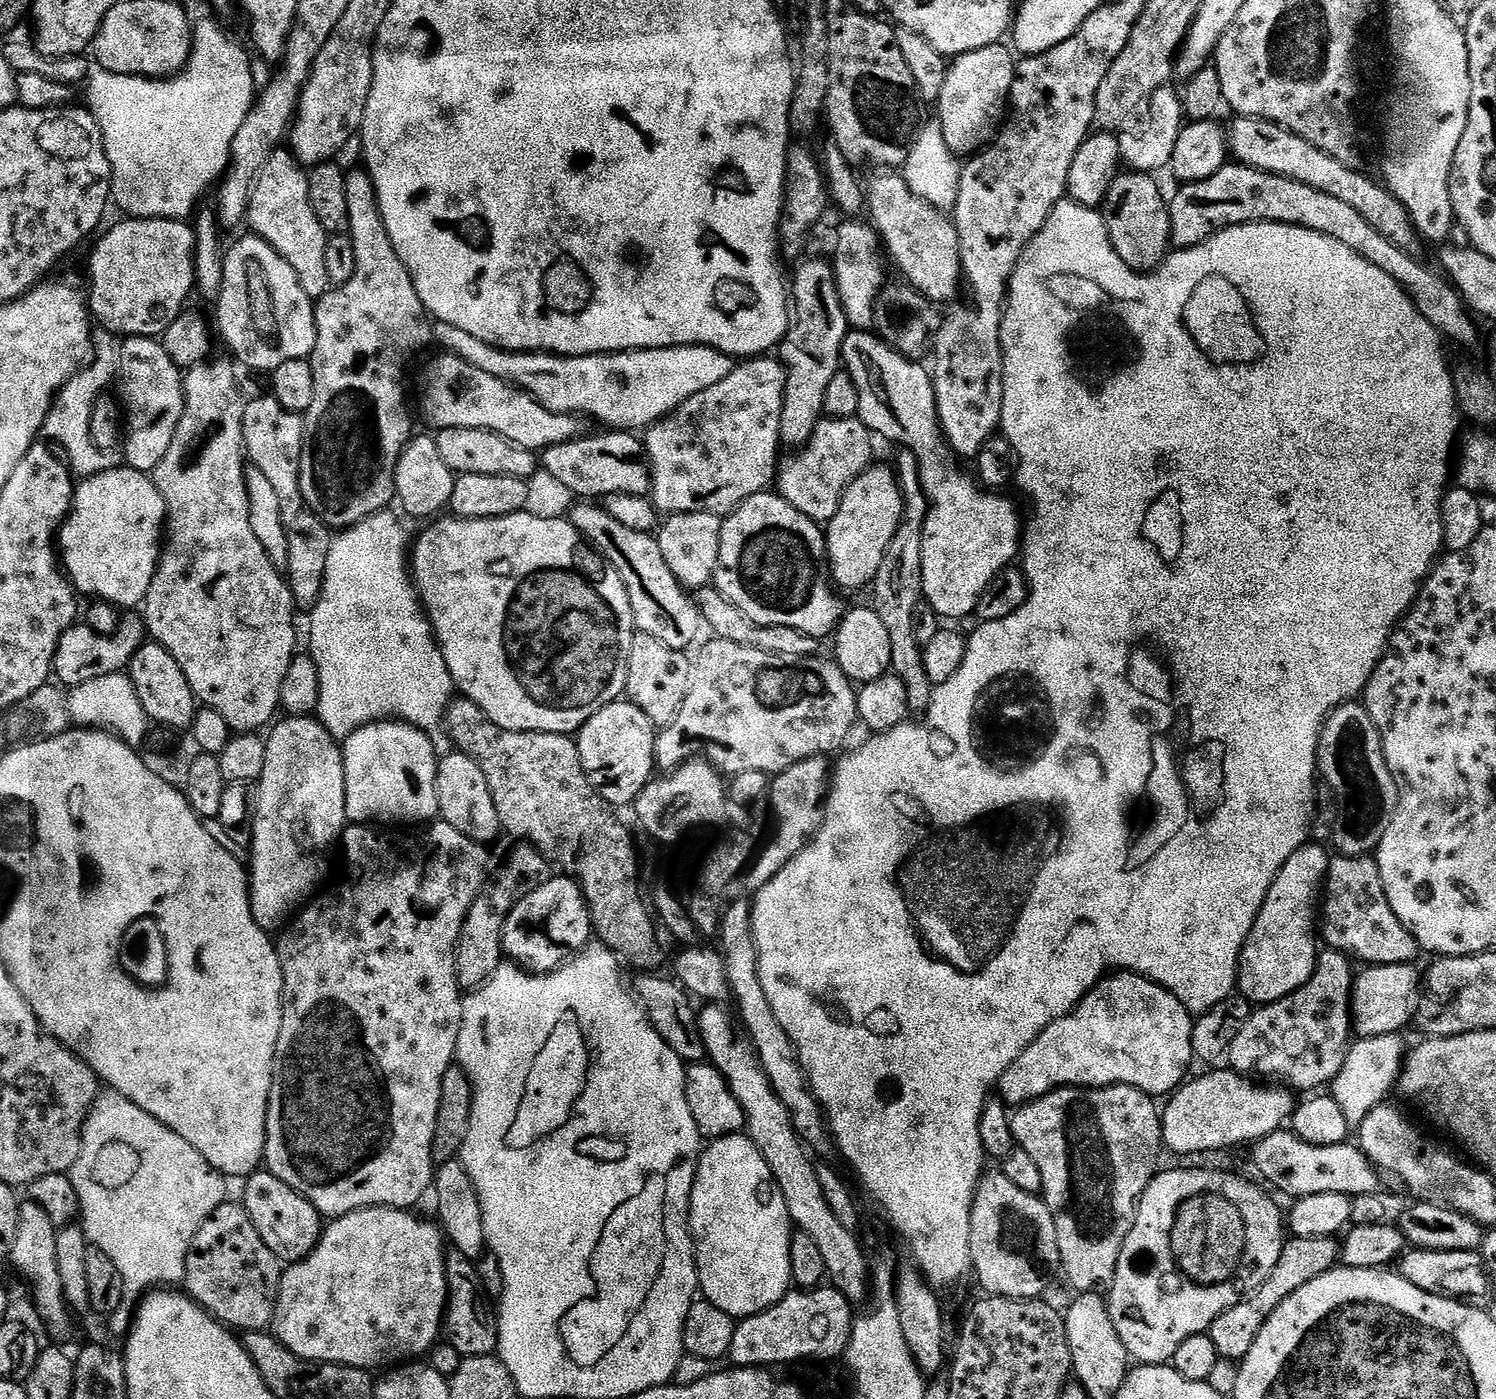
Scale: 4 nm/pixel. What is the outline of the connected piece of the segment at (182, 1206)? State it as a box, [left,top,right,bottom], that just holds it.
[70,1090,228,1301]

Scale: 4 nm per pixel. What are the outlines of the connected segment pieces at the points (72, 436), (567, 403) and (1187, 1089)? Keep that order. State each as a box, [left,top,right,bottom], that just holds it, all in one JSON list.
[[42,331,120,478],[434,323,734,430],[1162,1070,1298,1156]]

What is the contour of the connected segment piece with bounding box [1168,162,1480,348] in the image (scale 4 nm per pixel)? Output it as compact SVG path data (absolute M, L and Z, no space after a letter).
M1229 162L1210 178L1180 186L1176 197L1171 197L1168 213L1172 227L1171 247L1176 250L1198 246L1224 228L1253 222L1293 224L1295 228L1305 228L1334 238L1350 246L1354 254L1366 258L1366 262L1378 266L1378 270L1386 270L1394 282L1404 287L1416 309L1434 325L1445 341L1453 340L1460 348L1472 348L1480 340L1473 313L1456 285L1443 271L1435 267L1427 268L1422 261L1415 260L1417 257L1413 253L1382 238L1382 234L1378 234L1378 230L1374 230L1374 226L1370 226L1370 222L1366 222L1366 218L1362 218L1354 206L1330 194L1322 194L1322 190L1314 190L1314 186L1306 186L1302 182L1275 176L1239 162Z

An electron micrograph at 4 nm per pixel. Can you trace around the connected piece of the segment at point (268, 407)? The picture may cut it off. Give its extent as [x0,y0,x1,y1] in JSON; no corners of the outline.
[244,394,306,524]

